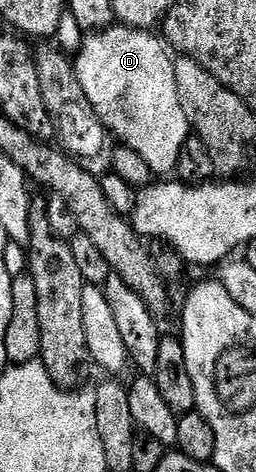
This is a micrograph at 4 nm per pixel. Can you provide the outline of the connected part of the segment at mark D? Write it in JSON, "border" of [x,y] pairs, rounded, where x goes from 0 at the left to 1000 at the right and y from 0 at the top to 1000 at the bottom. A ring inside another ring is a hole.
{"border":[[[453,49],[418,61],[348,68],[313,95],[309,112],[293,114],[289,136],[305,176],[320,176],[320,193],[336,193],[336,212],[359,220],[441,292],[473,309],[531,320],[570,341],[598,371],[668,369],[695,345],[711,303],[727,303],[742,286],[742,261],[711,235],[711,218],[695,218],[680,121],[660,97],[605,68],[504,61],[492,53]]]}

